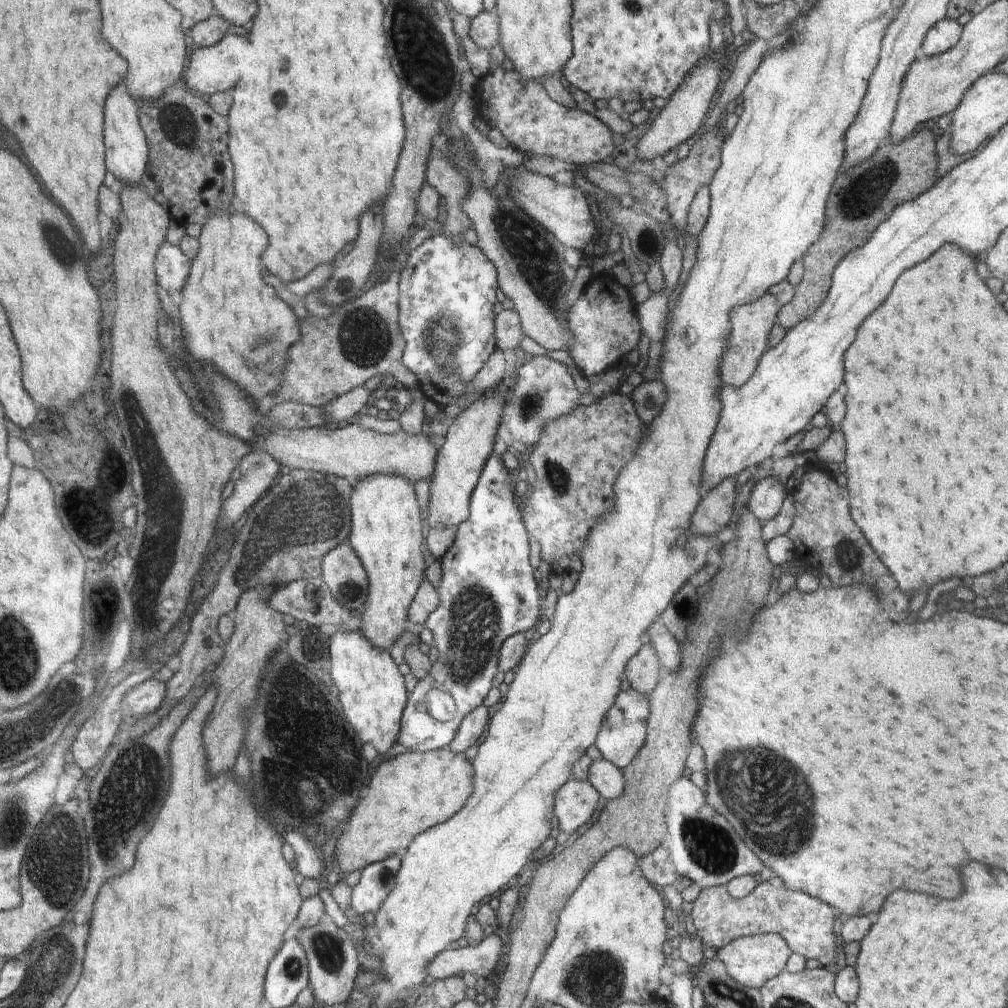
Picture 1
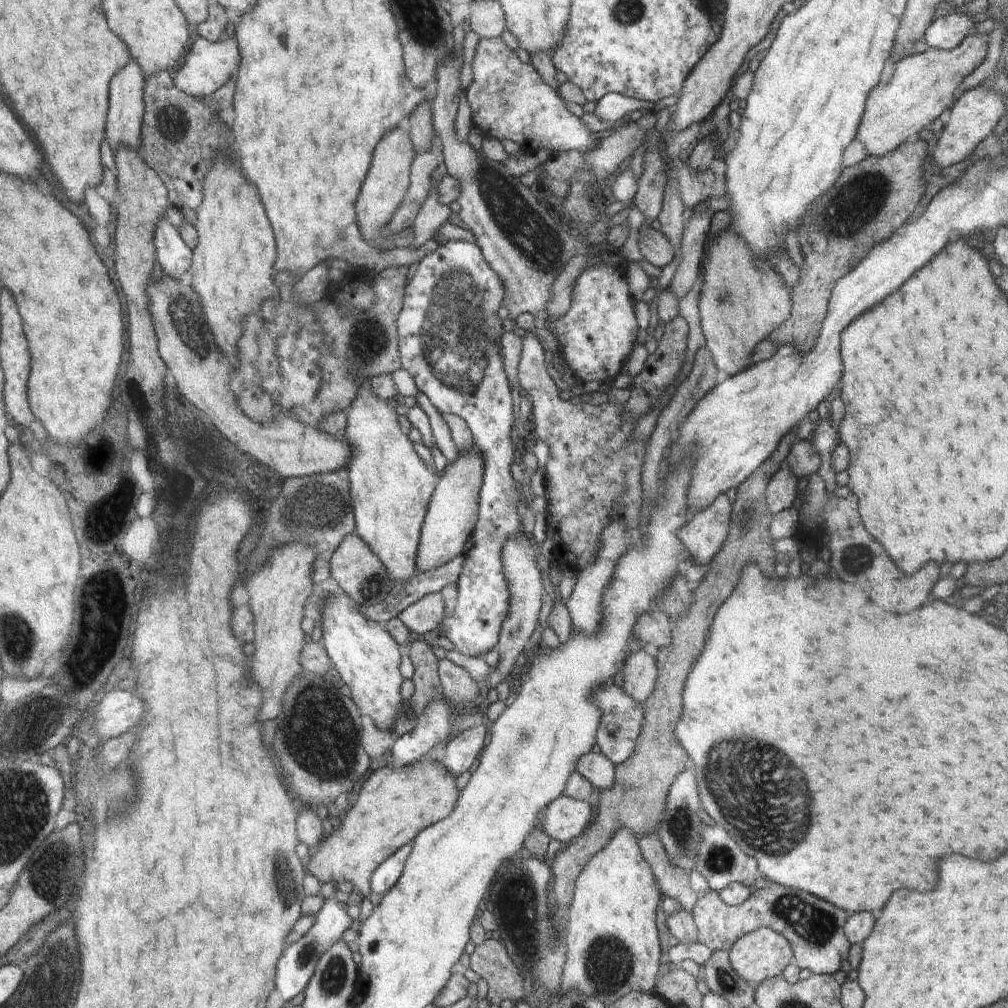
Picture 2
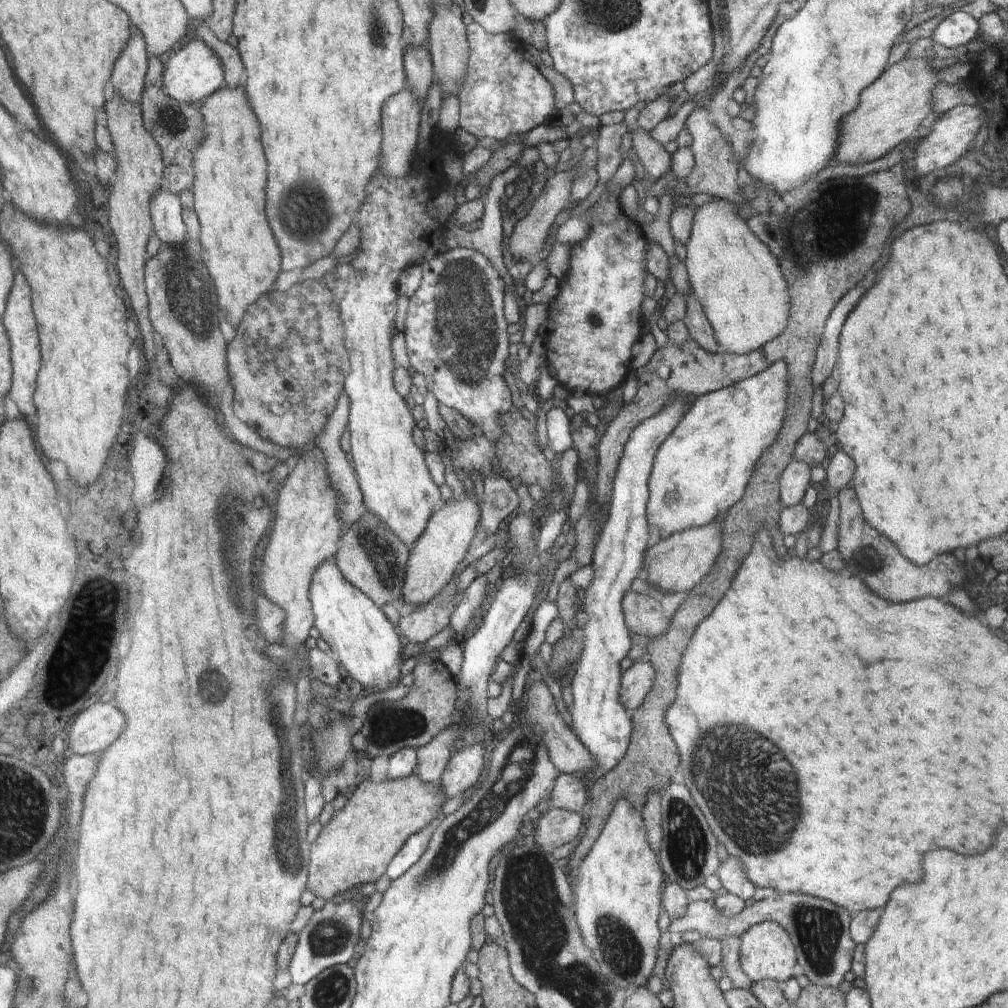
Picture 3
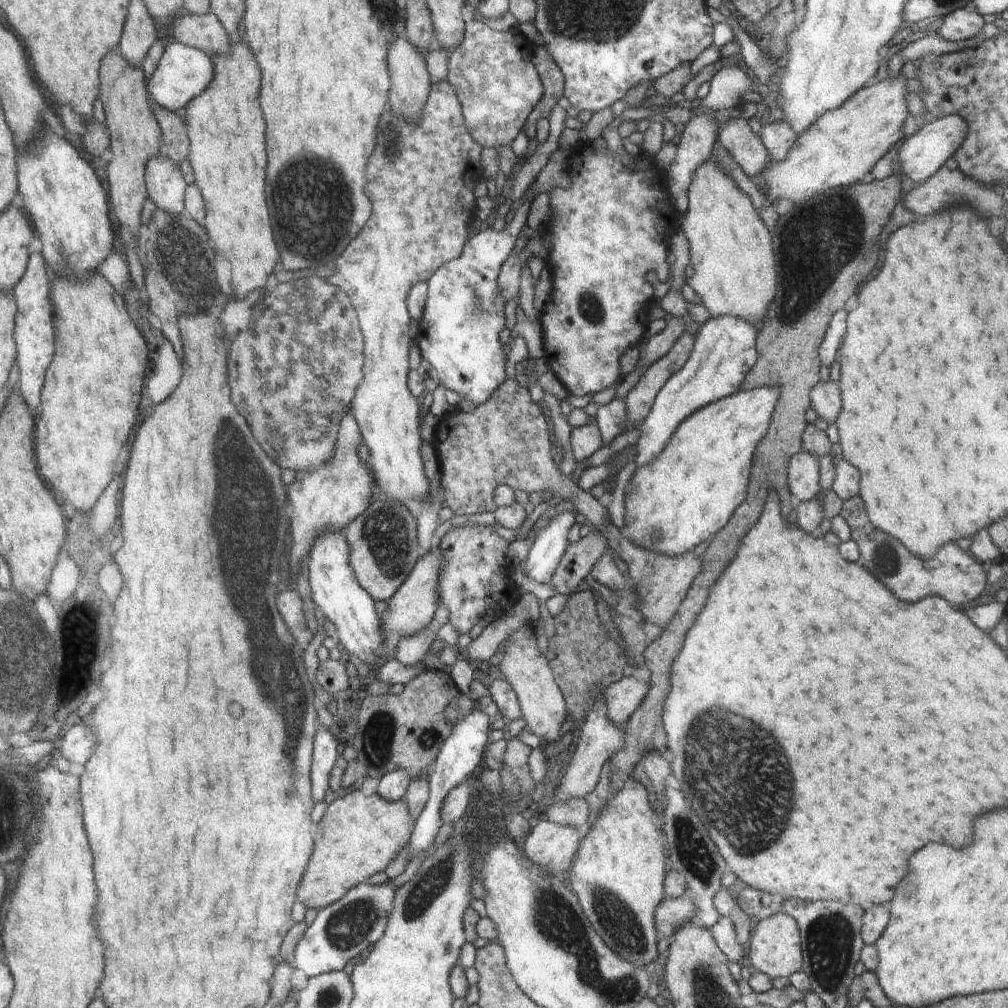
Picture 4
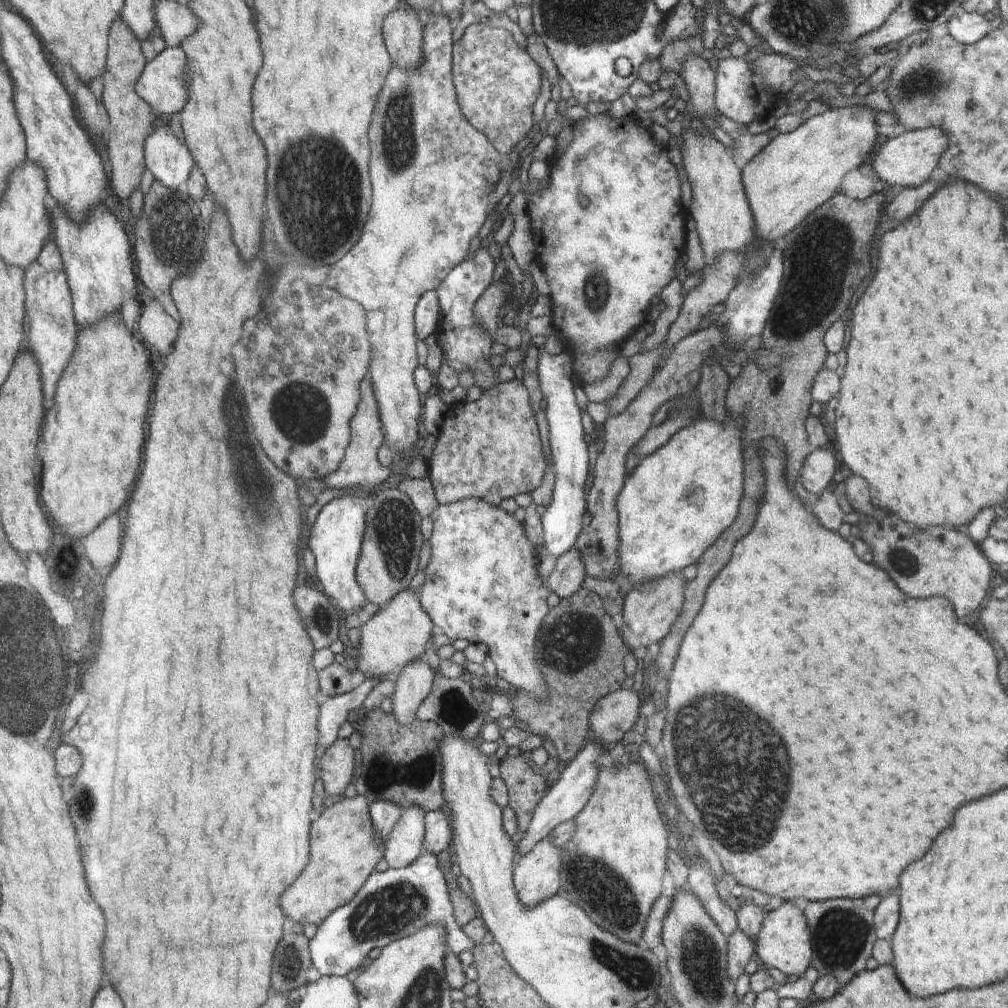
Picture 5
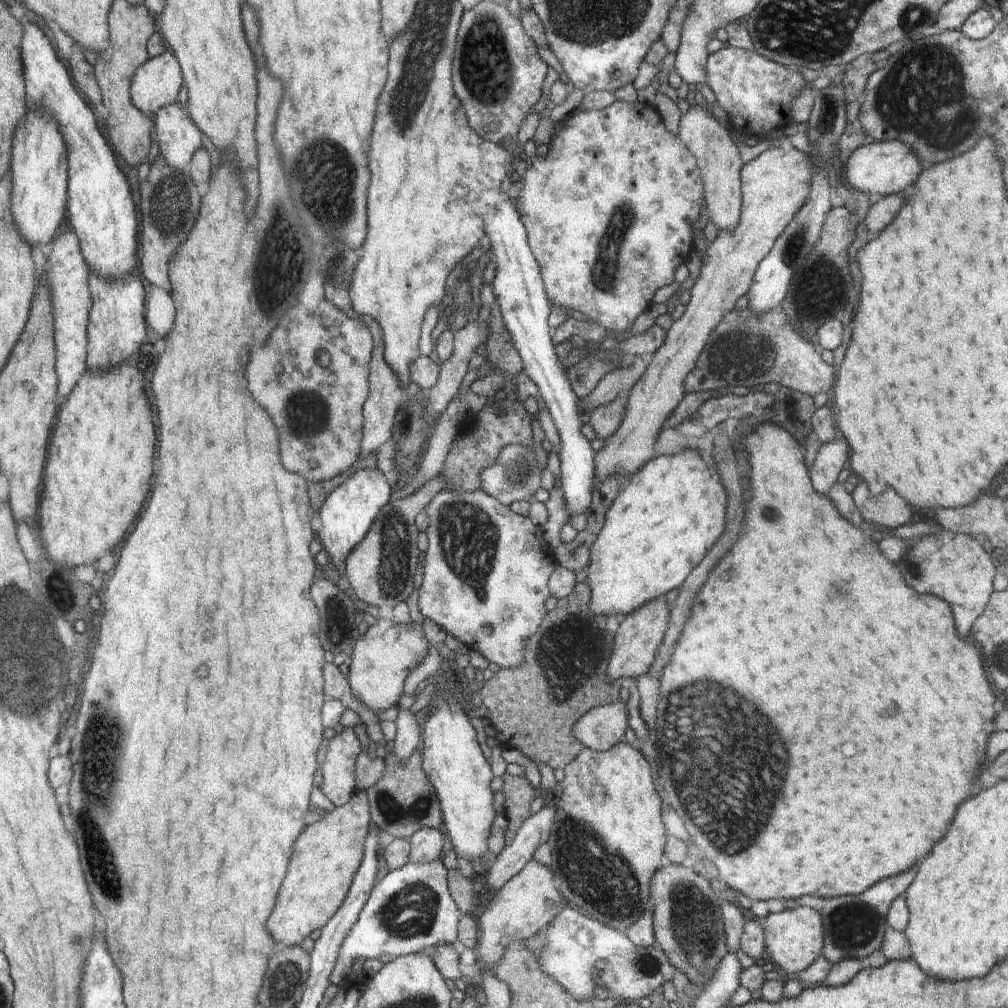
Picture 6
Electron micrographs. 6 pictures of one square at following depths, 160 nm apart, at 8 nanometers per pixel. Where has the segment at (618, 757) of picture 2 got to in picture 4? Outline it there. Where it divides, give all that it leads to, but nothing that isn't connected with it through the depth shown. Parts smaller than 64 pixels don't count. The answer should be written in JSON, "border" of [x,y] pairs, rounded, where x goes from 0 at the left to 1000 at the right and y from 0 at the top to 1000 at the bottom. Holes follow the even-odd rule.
{"border":[[[728,313],[706,314],[692,325],[692,331],[688,333],[687,353],[680,359],[679,365],[661,378],[659,385],[652,391],[644,413],[634,423],[636,431],[629,442],[631,462],[637,463],[650,455],[675,420],[688,408],[722,394],[732,387],[734,379],[750,361],[752,328],[750,320]],[[596,684],[594,686],[587,704],[582,708],[579,718],[575,721],[575,736],[573,736],[569,748],[562,750],[560,753],[563,756],[563,764],[556,778],[550,784],[550,797],[563,797],[567,793],[581,794],[581,790],[583,790],[583,788],[591,782],[591,778],[593,778],[597,760],[601,758],[601,755],[603,755],[607,748],[609,750],[612,744],[619,742],[619,724],[617,724],[617,721],[609,720],[607,714],[603,712],[603,702],[598,692],[598,685],[599,684]]]}

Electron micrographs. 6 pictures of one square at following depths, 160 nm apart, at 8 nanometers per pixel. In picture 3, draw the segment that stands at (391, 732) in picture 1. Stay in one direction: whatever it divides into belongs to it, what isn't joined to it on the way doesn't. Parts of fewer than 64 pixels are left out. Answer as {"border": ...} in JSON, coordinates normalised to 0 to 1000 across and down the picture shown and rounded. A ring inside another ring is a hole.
{"border":[[[331,555],[323,556],[312,567],[307,593],[317,631],[351,675],[355,675],[362,684],[366,681],[383,683],[395,675],[399,659],[397,633],[370,594],[342,573]]]}

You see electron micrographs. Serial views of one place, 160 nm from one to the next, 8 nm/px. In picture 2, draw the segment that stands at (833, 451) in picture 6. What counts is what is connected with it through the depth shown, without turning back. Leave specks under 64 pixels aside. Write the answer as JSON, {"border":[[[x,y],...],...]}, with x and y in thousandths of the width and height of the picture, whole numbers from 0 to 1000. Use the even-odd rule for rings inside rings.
{"border":[[[782,462],[776,463],[776,466],[770,469],[770,472],[763,478],[759,489],[763,505],[768,511],[779,504],[786,503],[786,500],[789,500],[790,490],[792,490],[790,471]]]}

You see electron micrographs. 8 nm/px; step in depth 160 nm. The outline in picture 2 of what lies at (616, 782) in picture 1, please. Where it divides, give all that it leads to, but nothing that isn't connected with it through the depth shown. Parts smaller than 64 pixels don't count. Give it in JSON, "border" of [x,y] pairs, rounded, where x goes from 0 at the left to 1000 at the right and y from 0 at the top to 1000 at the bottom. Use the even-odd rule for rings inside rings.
{"border":[[[585,745],[573,754],[569,765],[574,766],[596,785],[607,780],[610,771],[610,758],[607,758],[603,751],[597,747]]]}

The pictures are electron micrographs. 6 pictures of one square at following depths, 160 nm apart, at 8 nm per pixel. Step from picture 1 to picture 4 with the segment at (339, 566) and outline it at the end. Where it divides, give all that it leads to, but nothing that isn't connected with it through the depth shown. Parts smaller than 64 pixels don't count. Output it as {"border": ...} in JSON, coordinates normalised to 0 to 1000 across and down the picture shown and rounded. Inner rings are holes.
{"border":[[[376,491],[357,513],[353,513],[341,524],[347,541],[346,557],[354,567],[354,576],[371,594],[387,595],[405,575],[410,562],[417,554],[416,528],[411,513],[403,497],[393,498]]]}

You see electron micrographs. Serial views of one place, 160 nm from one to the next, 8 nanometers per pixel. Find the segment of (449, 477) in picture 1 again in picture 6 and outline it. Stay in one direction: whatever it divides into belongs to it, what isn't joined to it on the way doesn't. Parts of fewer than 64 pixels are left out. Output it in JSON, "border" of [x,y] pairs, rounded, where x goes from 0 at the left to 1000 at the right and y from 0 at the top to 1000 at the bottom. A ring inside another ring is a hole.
{"border":[[[376,615],[367,621],[363,629],[357,631],[347,650],[345,677],[352,692],[363,698],[371,707],[381,707],[398,692],[399,681],[407,665],[423,651],[425,636],[419,623],[412,617],[407,620],[395,620],[390,616]]]}

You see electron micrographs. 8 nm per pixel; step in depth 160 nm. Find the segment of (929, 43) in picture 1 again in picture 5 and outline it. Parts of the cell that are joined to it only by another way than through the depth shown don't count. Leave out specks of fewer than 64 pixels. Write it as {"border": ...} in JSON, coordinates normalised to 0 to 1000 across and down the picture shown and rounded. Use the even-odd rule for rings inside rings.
{"border":[[[949,12],[940,22],[940,35],[944,35],[951,43],[966,45],[982,32],[982,16]]]}

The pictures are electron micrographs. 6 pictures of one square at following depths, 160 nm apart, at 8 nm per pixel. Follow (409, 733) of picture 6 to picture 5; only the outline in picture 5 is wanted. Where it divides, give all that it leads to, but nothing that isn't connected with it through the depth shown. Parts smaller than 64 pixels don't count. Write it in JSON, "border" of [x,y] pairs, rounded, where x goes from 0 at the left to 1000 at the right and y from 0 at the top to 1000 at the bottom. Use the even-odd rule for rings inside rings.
{"border":[[[415,653],[392,671],[393,684],[389,690],[389,706],[396,719],[404,719],[414,712],[414,702],[429,687],[432,669],[424,657]]]}

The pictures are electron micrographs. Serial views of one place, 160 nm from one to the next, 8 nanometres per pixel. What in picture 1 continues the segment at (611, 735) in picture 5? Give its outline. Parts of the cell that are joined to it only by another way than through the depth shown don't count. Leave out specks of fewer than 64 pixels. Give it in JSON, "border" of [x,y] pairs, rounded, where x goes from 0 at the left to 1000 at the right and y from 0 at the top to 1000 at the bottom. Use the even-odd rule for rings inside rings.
{"border":[[[640,636],[635,647],[621,660],[621,671],[625,676],[626,683],[637,688],[647,688],[655,675],[653,672],[654,659],[655,653],[649,641]]]}

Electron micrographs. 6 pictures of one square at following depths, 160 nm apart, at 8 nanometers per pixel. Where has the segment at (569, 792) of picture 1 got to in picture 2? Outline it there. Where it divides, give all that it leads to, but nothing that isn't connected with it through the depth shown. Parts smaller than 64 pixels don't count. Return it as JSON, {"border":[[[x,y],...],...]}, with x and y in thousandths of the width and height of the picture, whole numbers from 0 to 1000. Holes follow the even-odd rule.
{"border":[[[558,788],[544,800],[538,813],[539,824],[559,837],[573,829],[585,815],[587,800],[583,795],[565,792]]]}

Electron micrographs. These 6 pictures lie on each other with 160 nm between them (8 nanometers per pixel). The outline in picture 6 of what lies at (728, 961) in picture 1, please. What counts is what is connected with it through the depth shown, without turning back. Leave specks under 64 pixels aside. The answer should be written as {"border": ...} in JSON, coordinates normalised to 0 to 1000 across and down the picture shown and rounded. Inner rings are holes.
{"border":[[[803,900],[781,902],[772,906],[762,906],[756,916],[759,929],[760,948],[782,965],[795,964],[803,960],[815,948],[817,920],[813,906]]]}

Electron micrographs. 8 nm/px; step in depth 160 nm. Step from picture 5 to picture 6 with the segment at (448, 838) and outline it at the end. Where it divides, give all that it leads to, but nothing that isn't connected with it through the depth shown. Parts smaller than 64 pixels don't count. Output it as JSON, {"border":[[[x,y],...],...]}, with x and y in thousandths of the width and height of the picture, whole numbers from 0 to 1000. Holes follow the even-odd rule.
{"border":[[[417,822],[406,833],[406,855],[421,857],[438,852],[438,845],[441,843],[439,835],[435,822]]]}

